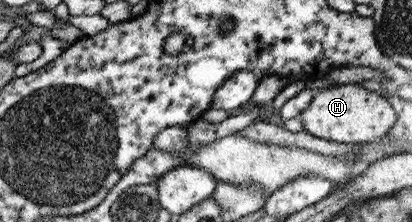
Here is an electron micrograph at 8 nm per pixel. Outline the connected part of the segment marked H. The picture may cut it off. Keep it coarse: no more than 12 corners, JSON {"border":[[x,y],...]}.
{"border":[[355,84],[319,90],[298,115],[335,143],[385,137],[396,113]]}

